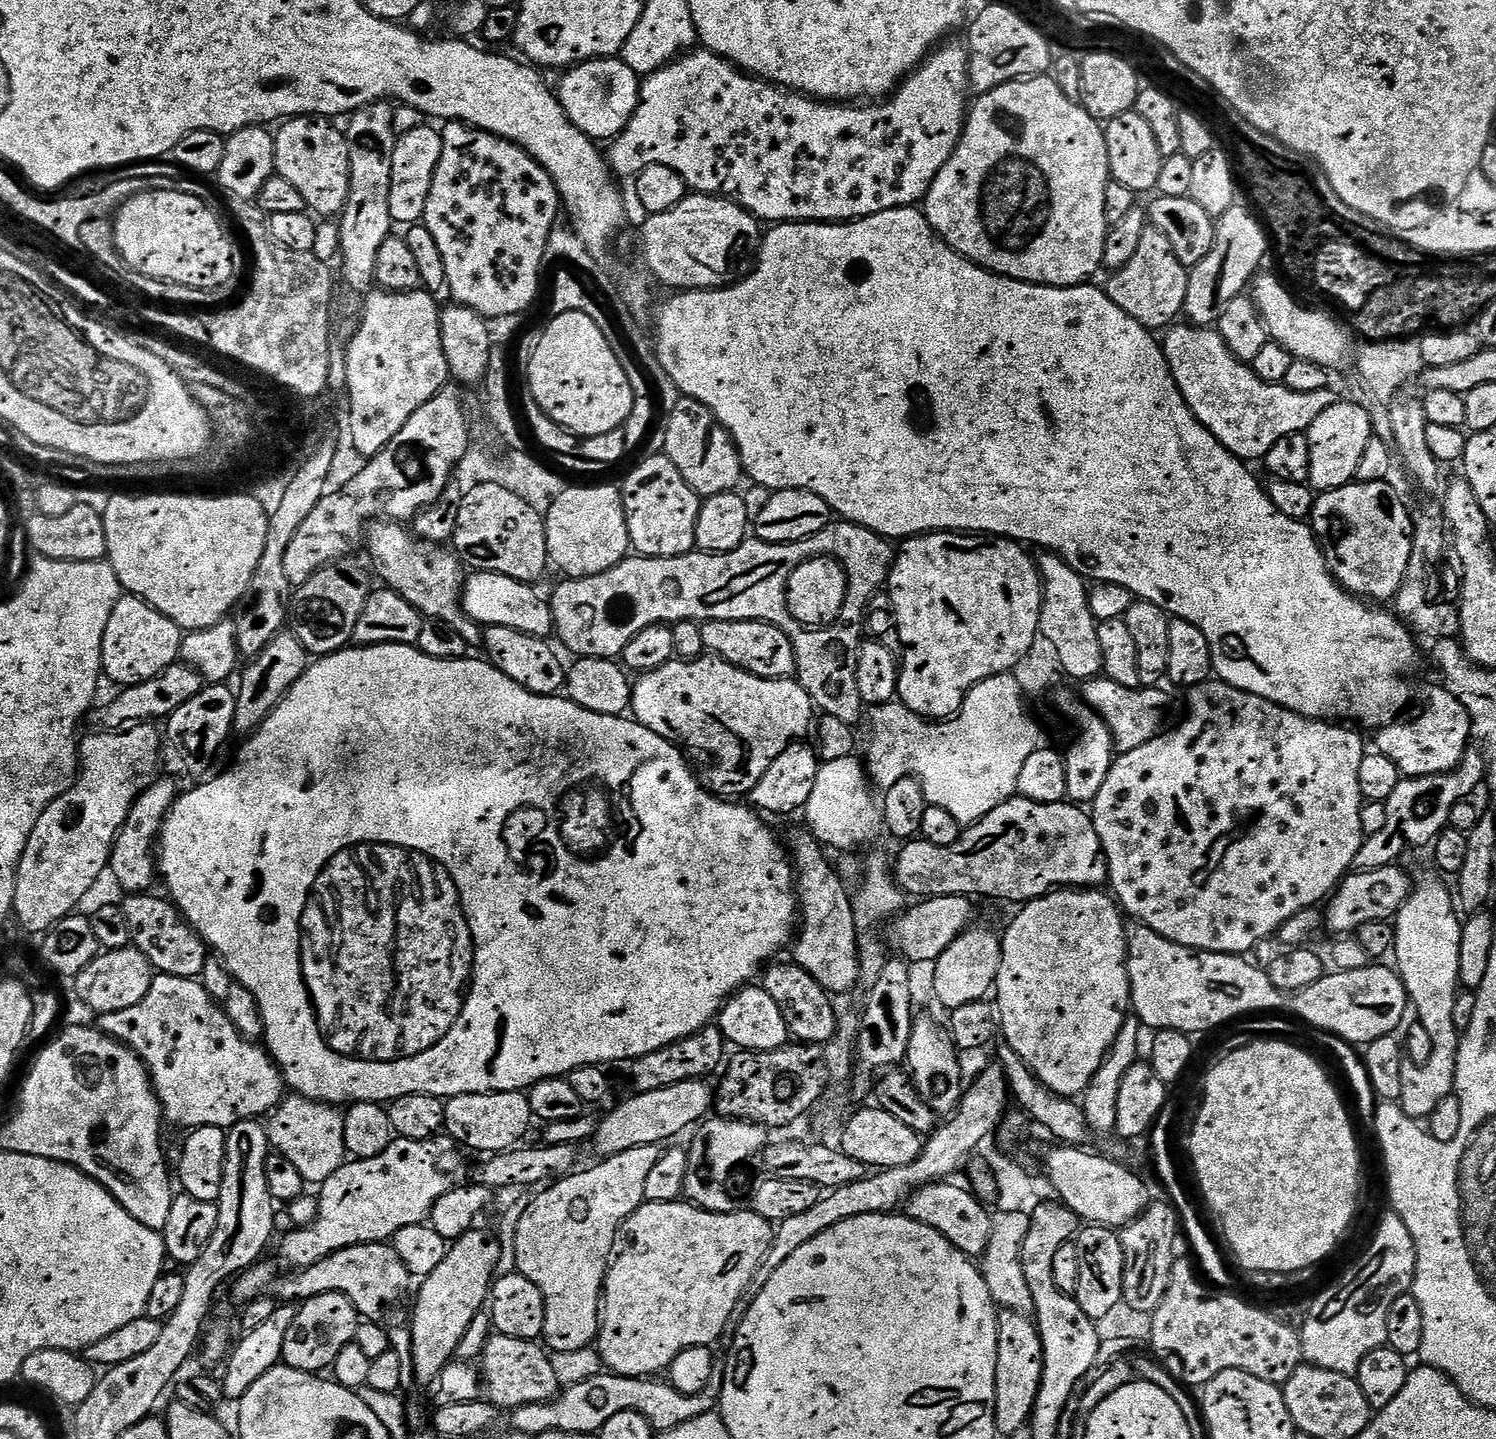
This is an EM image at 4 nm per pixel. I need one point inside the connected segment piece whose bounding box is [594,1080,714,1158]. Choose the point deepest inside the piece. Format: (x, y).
(653, 1117)

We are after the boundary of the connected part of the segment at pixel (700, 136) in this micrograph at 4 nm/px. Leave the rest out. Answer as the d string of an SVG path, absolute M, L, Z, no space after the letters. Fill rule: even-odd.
M952 42L941 43L935 50L929 52L919 68L905 78L900 83L900 87L887 99L883 102L865 103L868 104L865 108L856 108L860 106L852 102L825 102L805 96L802 92L793 92L791 88L769 84L768 81L761 80L758 76L749 75L737 68L735 64L724 60L703 46L685 51L683 55L663 68L648 74L643 83L639 85L636 113L630 118L626 130L622 130L609 147L613 148L607 149L606 159L617 177L634 178L639 172L646 170L646 166L670 166L670 170L678 170L678 174L682 174L682 178L688 183L693 193L723 196L725 200L740 204L751 216L755 216L761 222L767 222L767 220L772 220L768 222L847 222L860 220L863 216L873 216L882 210L919 205L928 195L934 178L938 178L938 170L942 170L942 166L950 162L960 136L964 133L964 121L970 107L967 47L963 43L948 43Z

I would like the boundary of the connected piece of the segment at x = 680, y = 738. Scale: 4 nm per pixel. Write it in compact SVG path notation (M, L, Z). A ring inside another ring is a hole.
M711 654L696 660L673 658L649 672L641 672L632 686L631 715L639 724L654 730L671 744L693 748L709 756L702 780L709 792L721 798L744 798L754 790L766 770L787 747L805 739L814 724L814 705L810 694L795 678L758 678L730 662Z

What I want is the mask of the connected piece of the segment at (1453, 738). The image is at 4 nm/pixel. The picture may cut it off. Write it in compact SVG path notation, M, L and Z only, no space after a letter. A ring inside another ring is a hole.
M1433 682L1429 688L1420 692L1424 699L1424 713L1413 720L1400 720L1389 722L1375 733L1375 751L1382 753L1394 766L1398 766L1401 777L1433 776L1434 774L1446 774L1457 768L1462 758L1470 751L1473 743L1472 719L1454 694L1446 690L1439 683Z

